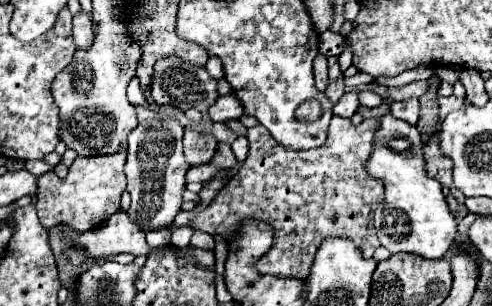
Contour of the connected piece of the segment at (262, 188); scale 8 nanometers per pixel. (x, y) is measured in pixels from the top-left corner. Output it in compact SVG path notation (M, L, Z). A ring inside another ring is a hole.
M334 115L328 129L328 139L324 141L324 145L310 151L286 149L274 137L270 137L264 125L250 127L246 133L250 141L250 153L240 173L214 197L214 201L204 211L196 213L188 225L194 227L196 231L222 235L224 239L232 239L236 235L234 233L236 227L242 225L244 219L260 219L272 225L276 233L274 247L270 249L268 255L264 255L256 263L256 269L260 273L270 273L270 275L306 279L320 243L332 233L352 239L360 247L364 257L372 257L374 251L380 247L376 229L372 225L372 213L384 201L384 183L376 181L374 177L368 177L366 163L368 163L368 157L372 155L372 141L378 127L380 127L378 119L364 119L360 125L352 125L350 119Z

